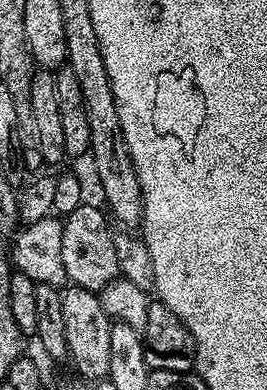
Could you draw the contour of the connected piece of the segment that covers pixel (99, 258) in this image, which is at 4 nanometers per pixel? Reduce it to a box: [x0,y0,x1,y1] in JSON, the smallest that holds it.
[61,201,120,292]

